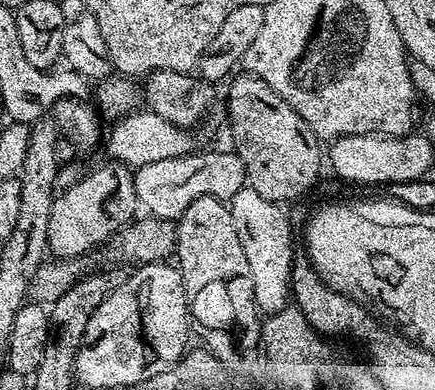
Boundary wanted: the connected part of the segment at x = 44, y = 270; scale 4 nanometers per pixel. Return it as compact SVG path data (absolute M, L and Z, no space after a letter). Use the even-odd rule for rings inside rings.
M150 214L142 218L136 218L126 224L106 244L96 251L87 253L86 256L45 259L29 282L28 297L37 304L53 305L57 302L57 298L61 298L61 294L65 294L65 290L72 288L81 278L102 269L105 262L111 266L138 266L166 261L176 251L176 225L172 221L159 220Z

